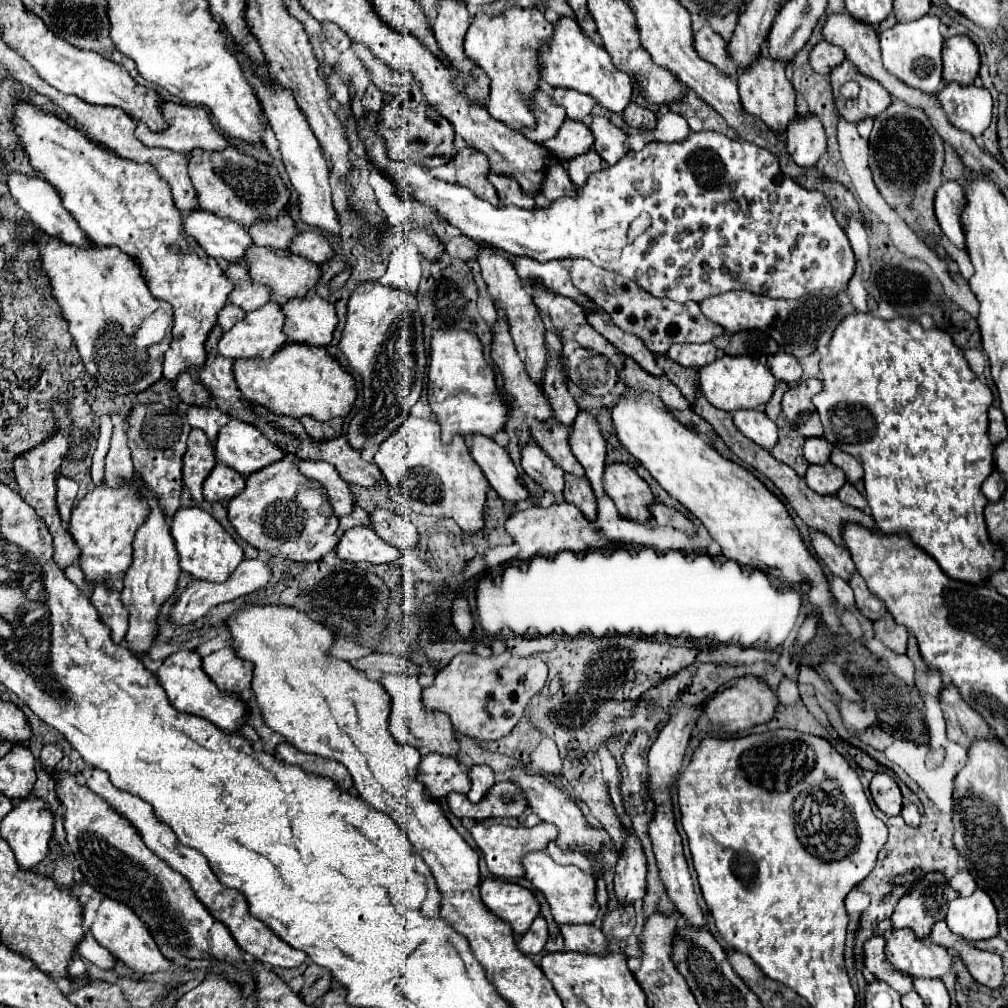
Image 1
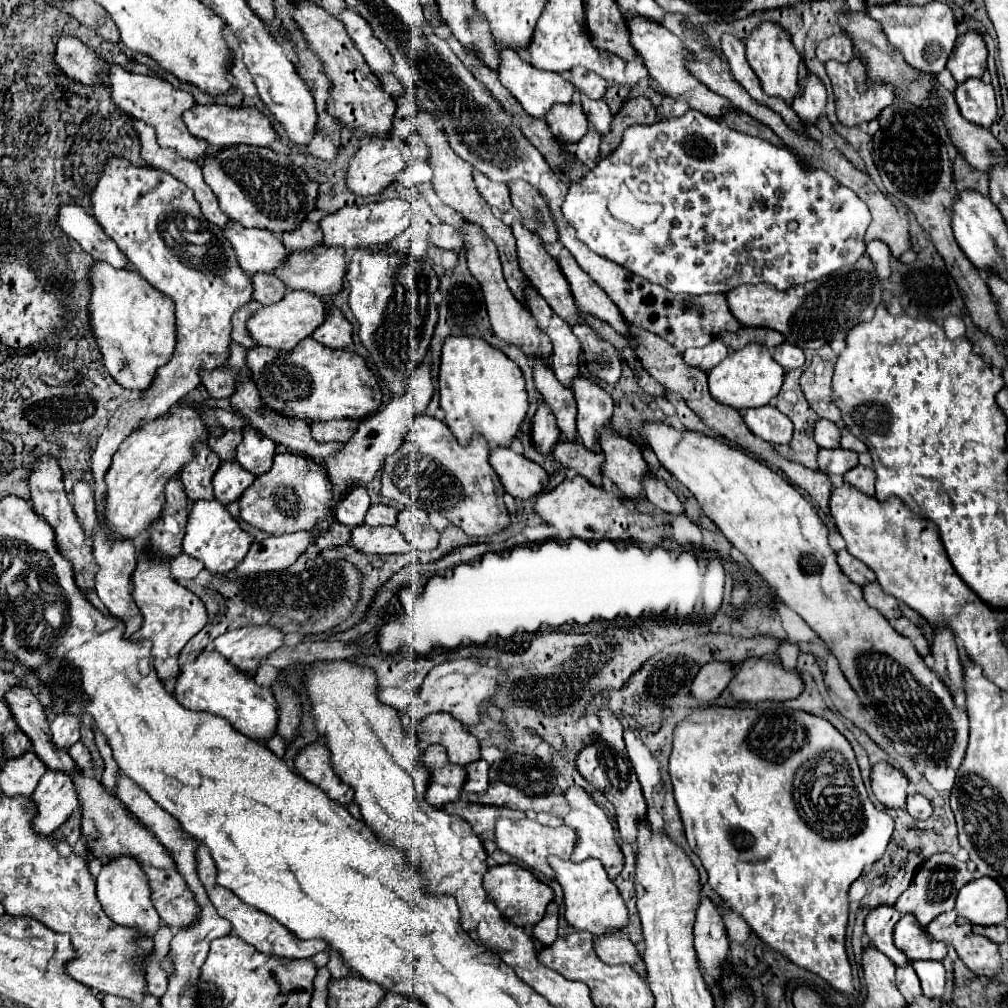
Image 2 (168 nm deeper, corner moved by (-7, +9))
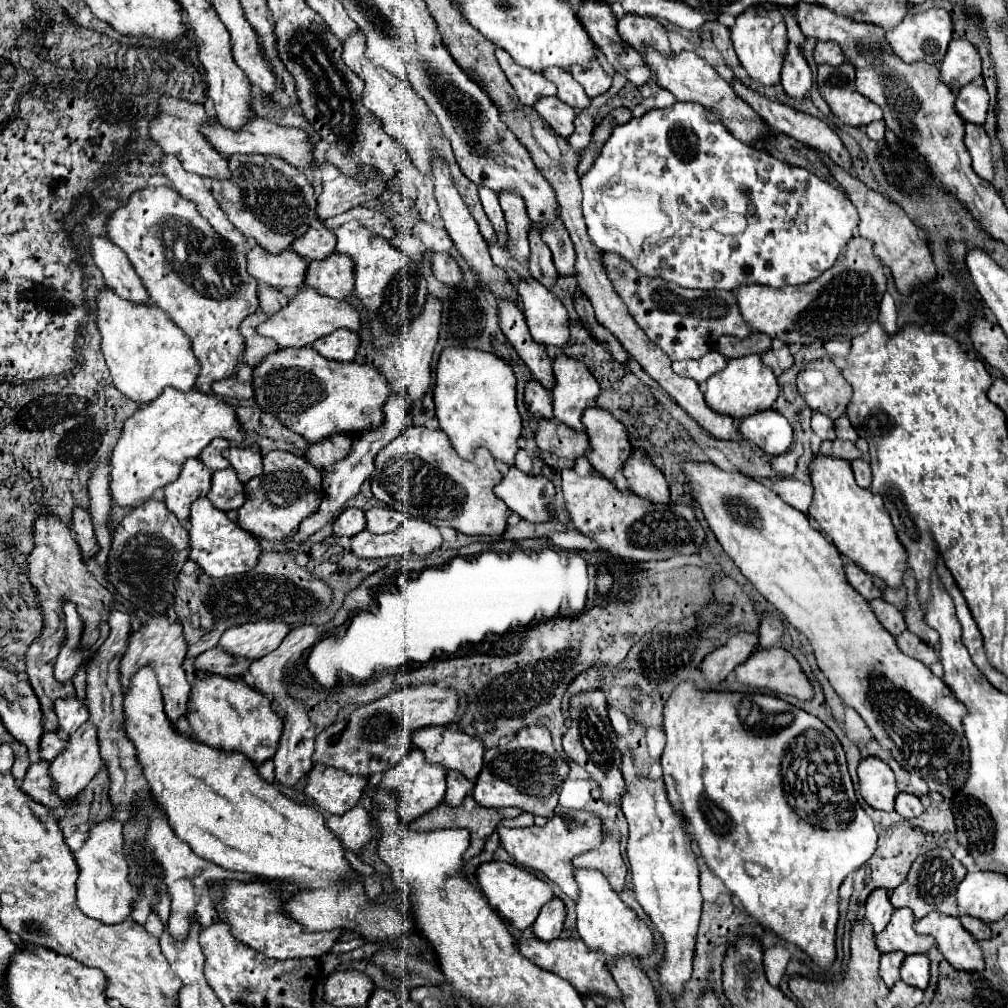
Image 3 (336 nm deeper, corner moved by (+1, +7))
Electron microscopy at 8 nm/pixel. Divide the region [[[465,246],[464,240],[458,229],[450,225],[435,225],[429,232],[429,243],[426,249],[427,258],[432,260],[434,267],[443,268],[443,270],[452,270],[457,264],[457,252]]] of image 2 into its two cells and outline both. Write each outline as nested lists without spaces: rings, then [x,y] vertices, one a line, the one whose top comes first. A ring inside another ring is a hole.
[[[447,224],[435,225],[429,232],[429,242],[454,252],[459,252],[465,246],[459,230]]]
[[[429,242],[426,253],[426,257],[432,260],[434,267],[443,268],[443,270],[452,270],[456,267],[457,252],[436,247],[434,243]]]

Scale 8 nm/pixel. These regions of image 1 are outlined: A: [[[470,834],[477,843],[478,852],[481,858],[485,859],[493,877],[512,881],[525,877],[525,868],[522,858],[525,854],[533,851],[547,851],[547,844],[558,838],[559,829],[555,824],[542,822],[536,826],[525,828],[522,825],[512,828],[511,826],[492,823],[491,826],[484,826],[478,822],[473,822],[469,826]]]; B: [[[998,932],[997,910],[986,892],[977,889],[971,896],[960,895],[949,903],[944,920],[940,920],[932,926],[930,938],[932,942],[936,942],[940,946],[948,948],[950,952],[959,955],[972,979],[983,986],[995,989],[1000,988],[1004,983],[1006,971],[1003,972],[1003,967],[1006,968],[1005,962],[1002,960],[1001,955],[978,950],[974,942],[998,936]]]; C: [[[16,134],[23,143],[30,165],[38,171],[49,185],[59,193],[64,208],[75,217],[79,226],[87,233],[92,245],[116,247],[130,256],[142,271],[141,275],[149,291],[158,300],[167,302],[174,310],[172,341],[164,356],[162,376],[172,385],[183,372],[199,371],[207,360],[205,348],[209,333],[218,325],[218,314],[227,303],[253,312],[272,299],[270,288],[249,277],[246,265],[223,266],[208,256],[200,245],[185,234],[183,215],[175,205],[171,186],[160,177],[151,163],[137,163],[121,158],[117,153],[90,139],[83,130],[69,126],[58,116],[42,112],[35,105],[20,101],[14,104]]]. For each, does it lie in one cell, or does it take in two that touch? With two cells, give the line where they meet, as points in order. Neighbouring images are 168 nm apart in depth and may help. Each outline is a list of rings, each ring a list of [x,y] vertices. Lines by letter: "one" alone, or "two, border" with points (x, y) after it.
A: one
B: two, border (945, 919), (945, 923), (954, 933), (969, 939), (973, 943)
C: two, border (225, 268), (223, 272), (233, 284), (233, 288), (228, 296), (229, 302)

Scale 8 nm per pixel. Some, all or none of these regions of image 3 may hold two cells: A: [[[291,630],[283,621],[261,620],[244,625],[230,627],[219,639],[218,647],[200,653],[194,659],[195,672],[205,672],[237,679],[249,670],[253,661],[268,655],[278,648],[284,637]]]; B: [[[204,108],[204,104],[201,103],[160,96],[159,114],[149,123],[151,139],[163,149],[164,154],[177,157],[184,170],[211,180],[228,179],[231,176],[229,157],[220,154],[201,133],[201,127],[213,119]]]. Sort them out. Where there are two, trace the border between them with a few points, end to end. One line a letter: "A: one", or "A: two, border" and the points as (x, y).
A: two, border (218, 647), (235, 656), (242, 656), (252, 661)
B: one

